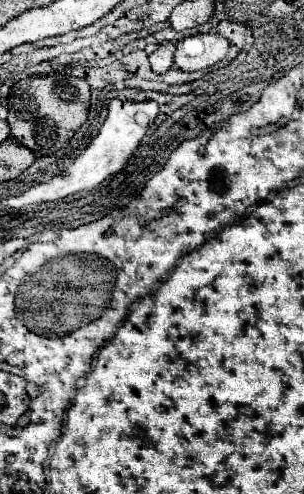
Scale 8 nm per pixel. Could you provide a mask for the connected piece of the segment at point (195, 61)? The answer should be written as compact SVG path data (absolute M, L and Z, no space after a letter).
M198 33L176 43L174 63L182 71L202 71L214 67L228 53L228 39L220 33Z

